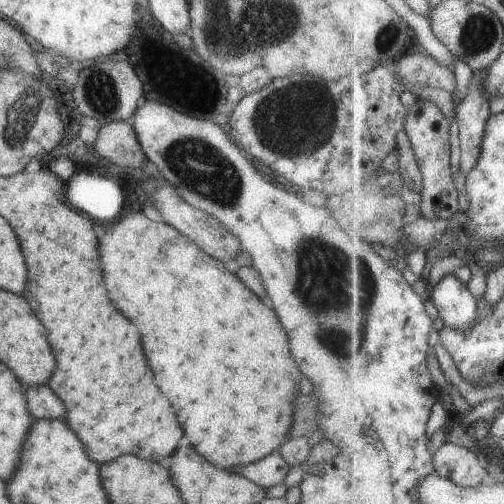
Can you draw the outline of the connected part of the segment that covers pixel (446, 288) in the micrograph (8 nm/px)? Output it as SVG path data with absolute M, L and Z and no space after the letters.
M449 273L436 285L433 290L430 305L435 313L444 320L445 325L460 330L469 329L479 317L479 302L477 295L472 292L467 282L464 282L456 273Z

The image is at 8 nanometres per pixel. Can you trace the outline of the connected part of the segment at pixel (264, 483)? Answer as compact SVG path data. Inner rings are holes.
M273 450L263 459L226 471L238 473L266 490L270 486L282 484L290 469L281 453L278 450Z

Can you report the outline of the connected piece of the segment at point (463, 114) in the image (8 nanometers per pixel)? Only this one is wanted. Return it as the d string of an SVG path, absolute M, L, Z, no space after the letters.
M490 69L474 71L468 85L467 96L458 108L462 161L460 168L467 176L483 155L483 145L492 110L491 94L485 90L486 75Z

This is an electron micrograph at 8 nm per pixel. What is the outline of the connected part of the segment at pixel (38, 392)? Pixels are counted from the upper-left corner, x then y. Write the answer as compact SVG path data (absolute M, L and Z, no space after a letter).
M42 384L42 386L28 386L26 388L26 402L28 402L28 412L34 418L54 418L62 419L66 414L64 404L58 400L58 396L54 396L54 392Z

